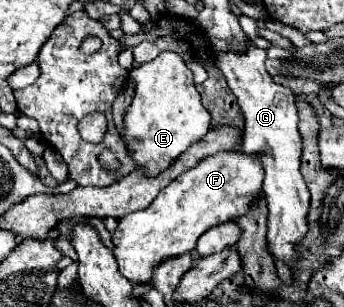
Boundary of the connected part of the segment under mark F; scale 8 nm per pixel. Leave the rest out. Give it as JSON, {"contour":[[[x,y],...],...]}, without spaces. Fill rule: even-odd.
{"contour":[[[225,150],[211,158],[203,158],[197,166],[189,168],[163,188],[147,210],[133,212],[119,220],[111,240],[115,244],[113,254],[119,262],[121,274],[133,284],[149,282],[153,276],[151,270],[157,262],[191,252],[203,232],[245,216],[263,196],[263,174],[261,154]]]}

